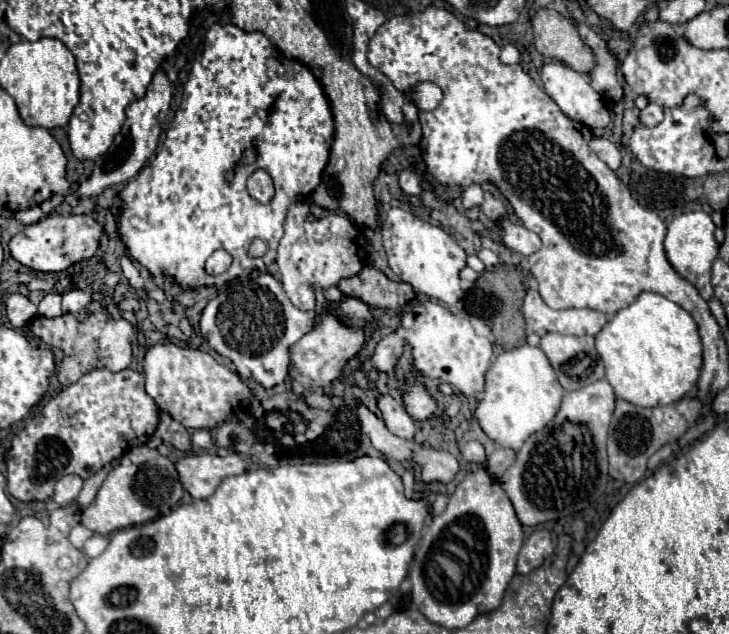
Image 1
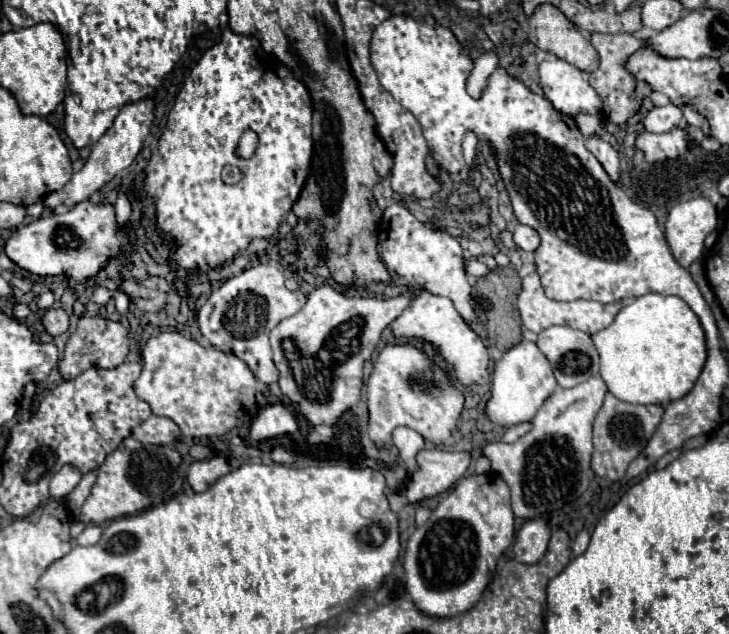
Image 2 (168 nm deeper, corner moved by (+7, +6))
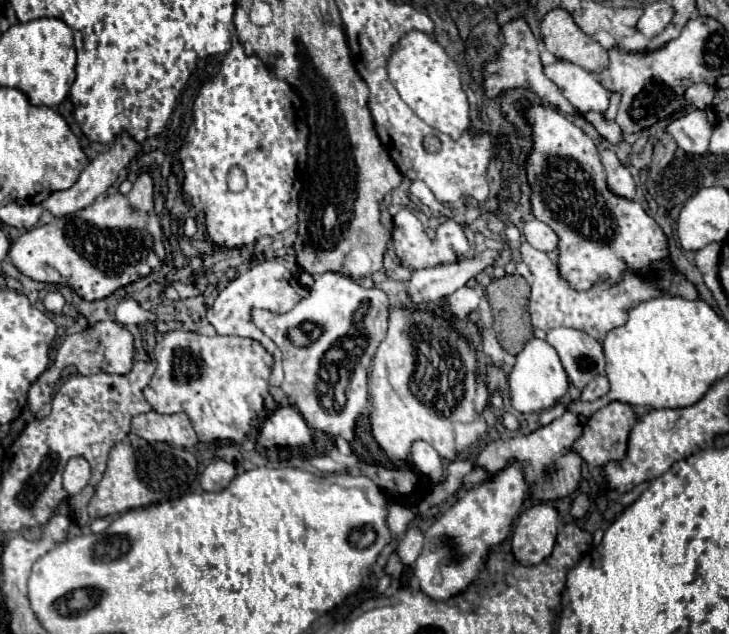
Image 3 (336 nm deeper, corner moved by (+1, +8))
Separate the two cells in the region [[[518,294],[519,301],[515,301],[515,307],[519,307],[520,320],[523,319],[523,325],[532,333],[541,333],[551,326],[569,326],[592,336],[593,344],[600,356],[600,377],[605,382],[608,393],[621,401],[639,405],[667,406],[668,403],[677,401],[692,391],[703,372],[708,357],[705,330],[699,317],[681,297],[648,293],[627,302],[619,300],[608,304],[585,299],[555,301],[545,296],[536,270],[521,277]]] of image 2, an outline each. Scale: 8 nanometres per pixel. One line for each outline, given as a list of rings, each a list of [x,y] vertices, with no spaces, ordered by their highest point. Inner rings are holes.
[[[536,270],[521,277],[521,288],[518,294],[519,301],[515,301],[515,307],[519,307],[518,313],[521,313],[520,320],[523,319],[523,325],[535,334],[541,333],[541,331],[551,326],[569,326],[569,328],[583,331],[584,333],[588,333],[589,336],[592,336],[594,333],[598,333],[598,331],[606,329],[606,327],[611,325],[615,316],[617,316],[626,303],[624,300],[603,304],[599,303],[599,301],[585,299],[569,302],[549,299],[549,297],[545,296]]]
[[[648,293],[627,301],[613,323],[592,335],[608,393],[626,403],[667,406],[692,391],[708,357],[706,335],[691,307],[674,295]]]

